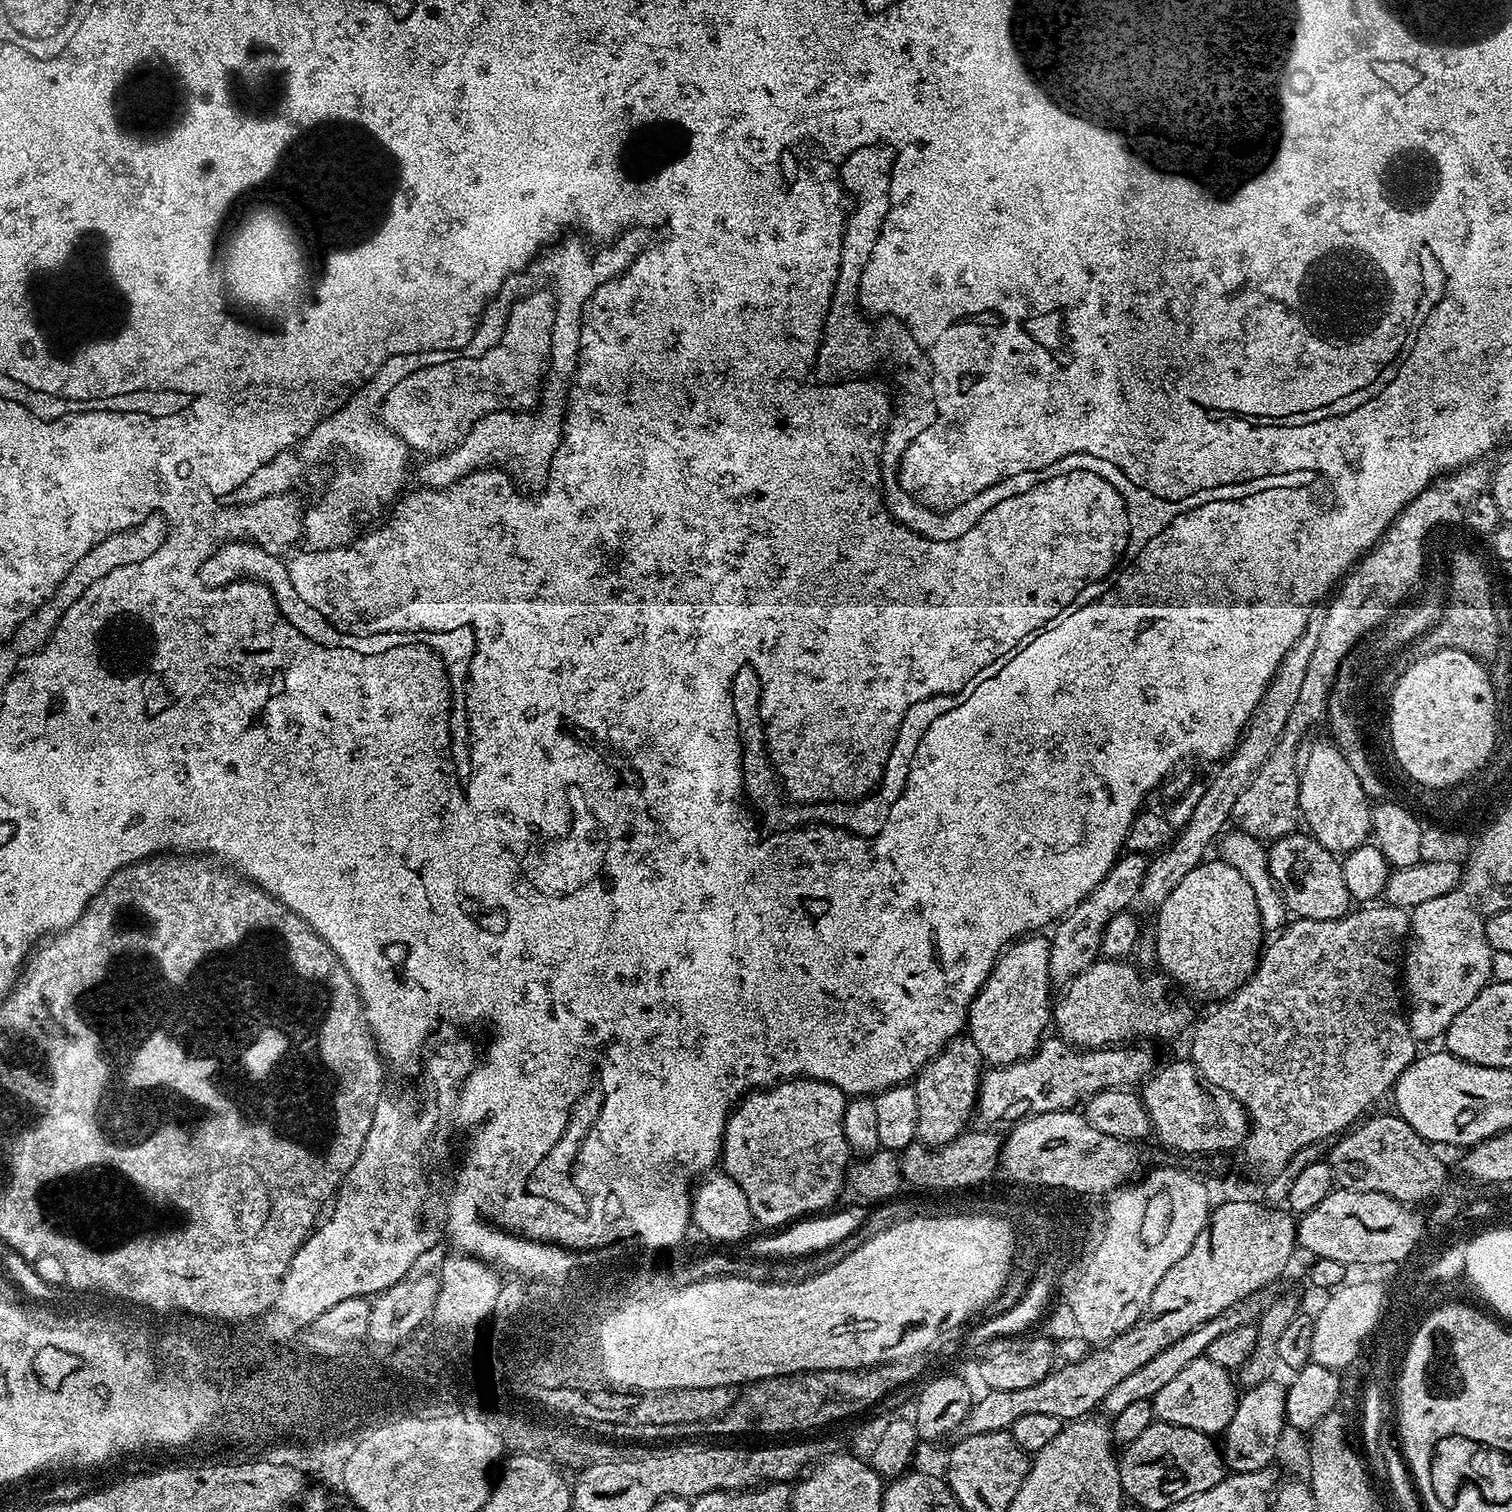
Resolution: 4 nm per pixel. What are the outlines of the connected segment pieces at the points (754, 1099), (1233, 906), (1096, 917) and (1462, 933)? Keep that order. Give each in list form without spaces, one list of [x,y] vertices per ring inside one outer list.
[[[793,1078],[775,1086],[757,1090],[741,1099],[732,1109],[724,1127],[723,1171],[738,1184],[746,1202],[750,1202],[753,1221],[764,1230],[780,1230],[801,1218],[831,1209],[840,1191],[846,1188],[850,1153],[844,1133],[844,1111],[849,1097],[838,1086],[824,1080]]]
[[[1212,859],[1190,870],[1155,913],[1154,955],[1161,970],[1194,995],[1227,998],[1252,978],[1266,933],[1250,882],[1224,859]]]
[[[1129,851],[1121,855],[1116,865],[1102,878],[1102,882],[1091,894],[1072,909],[1055,925],[1056,933],[1050,936],[1050,978],[1053,985],[1067,986],[1078,974],[1096,963],[1104,947],[1104,931],[1110,918],[1118,912],[1133,907],[1136,891],[1146,871],[1146,860],[1139,852]]]
[[[1468,873],[1461,875],[1458,887],[1440,898],[1432,898],[1411,909],[1409,939],[1402,962],[1402,982],[1408,1007],[1408,1021],[1412,1036],[1417,1041],[1439,1039],[1458,1016],[1491,983],[1495,968],[1493,951],[1488,942],[1487,917],[1492,915],[1489,904],[1472,893]]]

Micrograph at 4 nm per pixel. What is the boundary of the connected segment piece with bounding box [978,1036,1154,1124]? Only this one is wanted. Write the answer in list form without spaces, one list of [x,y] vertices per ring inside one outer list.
[[[1058,1036],[1045,1037],[1036,1052],[1026,1059],[991,1067],[981,1075],[980,1115],[986,1122],[1006,1121],[1006,1124],[1013,1124],[1038,1113],[1075,1109],[1108,1088],[1137,1087],[1151,1077],[1154,1058],[1150,1051],[1136,1047],[1140,1046],[1081,1050]]]

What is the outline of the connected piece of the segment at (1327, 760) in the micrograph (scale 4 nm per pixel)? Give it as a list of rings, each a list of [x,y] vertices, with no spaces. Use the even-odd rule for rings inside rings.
[[[1335,743],[1316,744],[1308,752],[1308,761],[1303,761],[1300,773],[1300,815],[1303,823],[1308,823],[1307,831],[1326,850],[1337,854],[1347,854],[1355,848],[1369,843],[1372,836],[1372,809],[1370,798],[1365,794],[1362,782],[1358,782],[1358,774],[1350,770],[1346,758]]]

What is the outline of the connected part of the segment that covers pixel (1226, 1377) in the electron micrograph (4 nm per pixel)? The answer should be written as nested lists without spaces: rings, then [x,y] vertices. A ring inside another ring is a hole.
[[[1205,1354],[1198,1357],[1194,1362],[1190,1362],[1190,1366],[1186,1366],[1186,1370],[1174,1374],[1174,1379],[1166,1382],[1166,1386],[1162,1386],[1162,1390],[1158,1390],[1158,1394],[1154,1398],[1154,1412],[1166,1424],[1182,1426],[1209,1434],[1222,1434],[1230,1426],[1230,1422],[1236,1413],[1238,1403],[1236,1388],[1238,1389],[1238,1384],[1233,1373],[1229,1369],[1218,1366],[1218,1362],[1214,1362]]]

